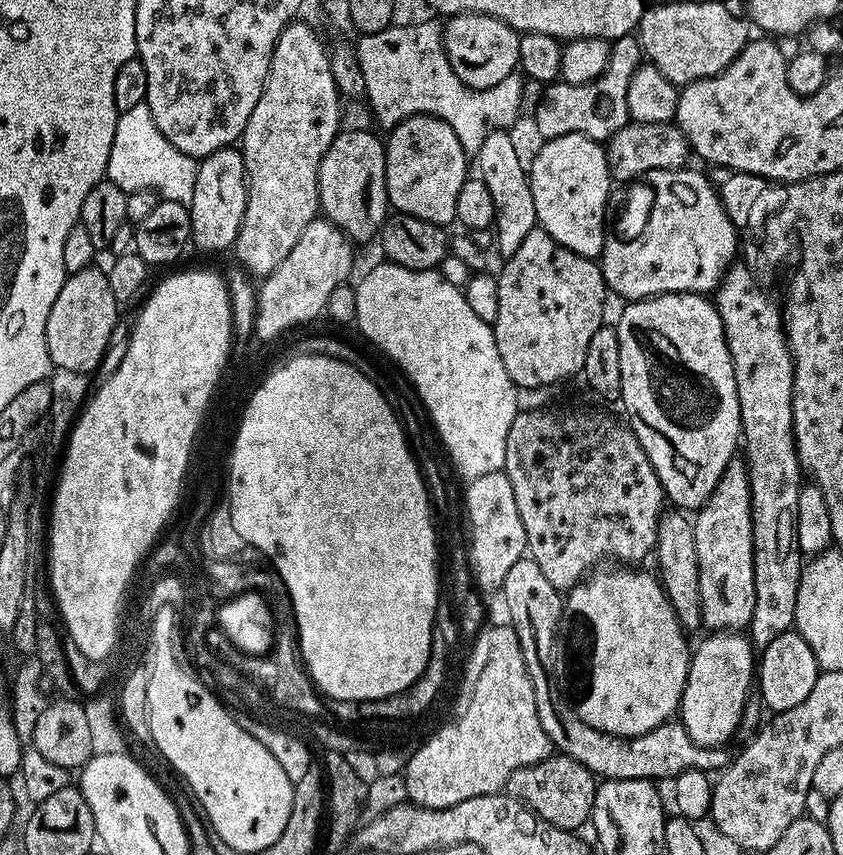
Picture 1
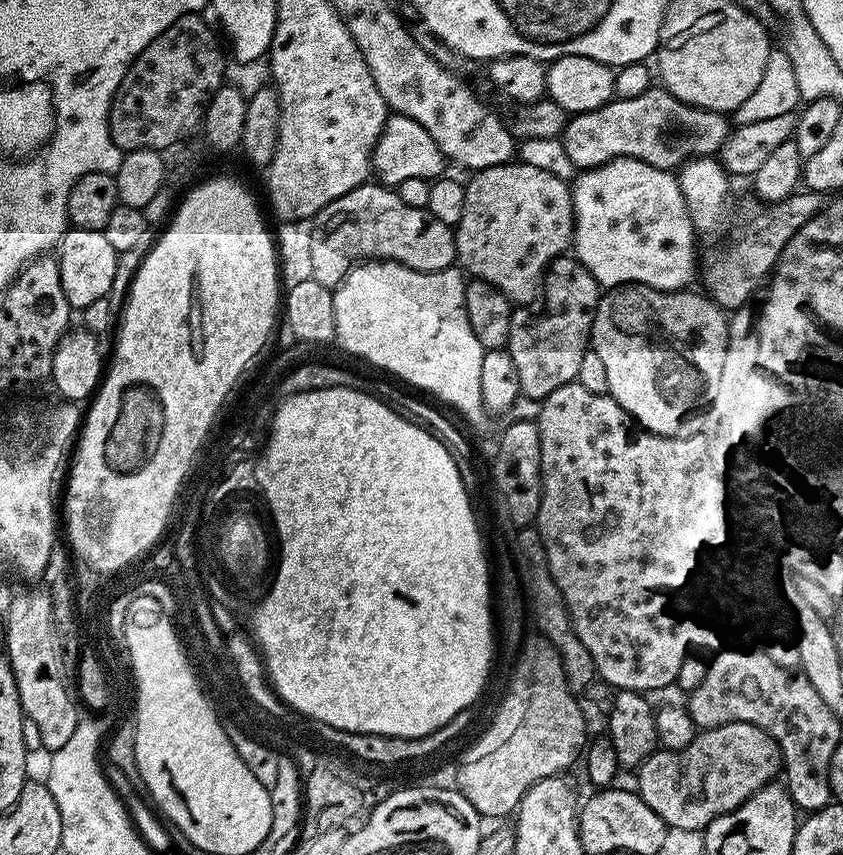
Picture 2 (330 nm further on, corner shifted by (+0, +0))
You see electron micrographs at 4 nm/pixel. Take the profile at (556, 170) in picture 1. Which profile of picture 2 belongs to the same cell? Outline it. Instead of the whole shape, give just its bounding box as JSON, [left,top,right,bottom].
[570,156,697,292]

